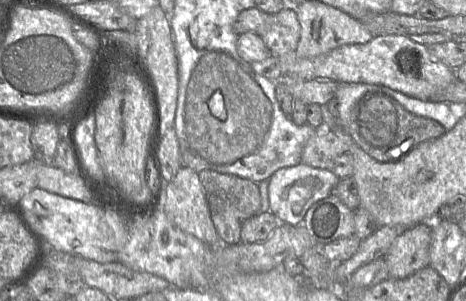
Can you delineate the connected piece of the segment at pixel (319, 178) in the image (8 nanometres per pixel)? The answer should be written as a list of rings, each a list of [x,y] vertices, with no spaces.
[[[297,164],[274,172],[269,178],[269,212],[278,219],[292,225],[302,225],[309,208],[316,202],[328,197],[340,178],[329,170]]]

